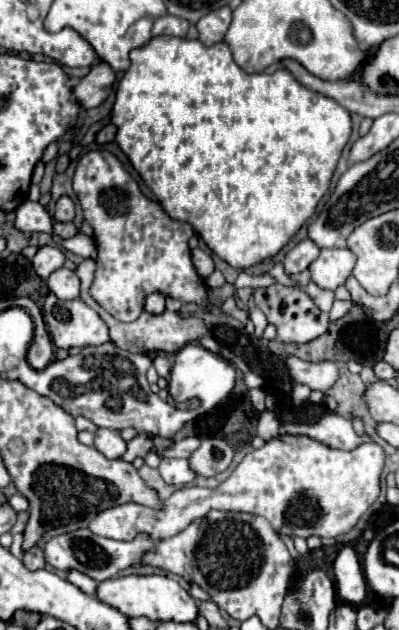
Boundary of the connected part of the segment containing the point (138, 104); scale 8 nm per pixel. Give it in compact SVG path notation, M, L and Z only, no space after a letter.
M156 36L144 48L132 50L130 60L132 60L132 64L118 84L110 122L118 126L116 142L122 148L122 152L130 158L132 166L138 170L140 178L154 192L154 196L158 198L158 202L162 204L162 208L168 212L170 218L188 222L192 228L196 228L196 232L206 242L206 246L216 256L220 256L224 262L228 262L230 266L238 268L238 270L246 270L254 264L260 264L262 260L274 258L294 238L294 234L304 226L304 222L316 212L318 202L328 192L338 158L352 134L350 112L344 106L336 104L336 100L302 86L288 70L276 70L272 74L244 72L232 60L232 52L226 42L218 42L214 46L204 46L200 40Z

